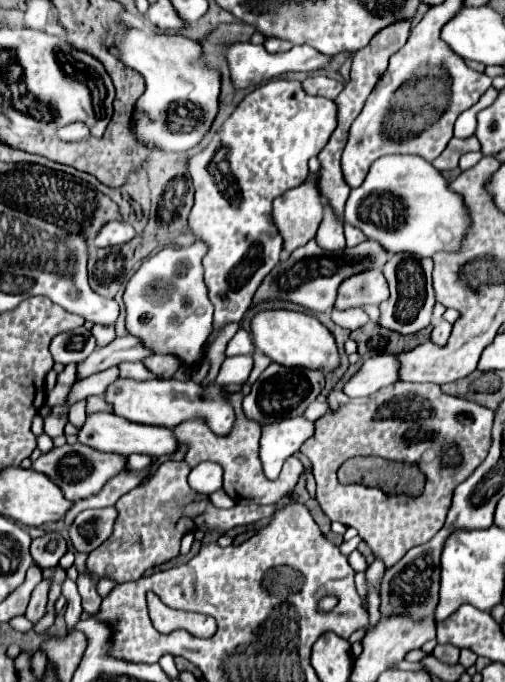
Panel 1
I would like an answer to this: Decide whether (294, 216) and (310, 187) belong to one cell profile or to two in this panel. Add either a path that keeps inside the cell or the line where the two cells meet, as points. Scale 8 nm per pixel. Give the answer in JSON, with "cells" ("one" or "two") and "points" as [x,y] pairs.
{"cells":"one","points":[[308,204]]}

